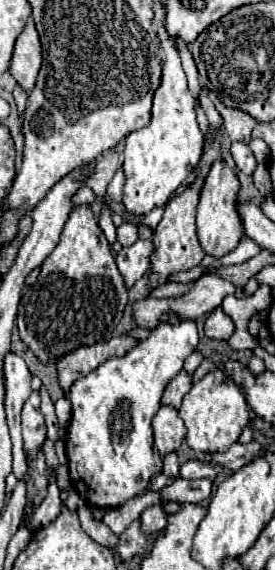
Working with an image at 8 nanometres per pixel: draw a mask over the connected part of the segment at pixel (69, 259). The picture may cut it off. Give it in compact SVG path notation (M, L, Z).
M89 205L73 207L59 245L43 261L35 285L25 291L31 293L21 297L17 327L21 339L41 361L55 363L59 355L79 345L93 345L101 337L111 337L128 304L128 290L115 265L111 245Z

